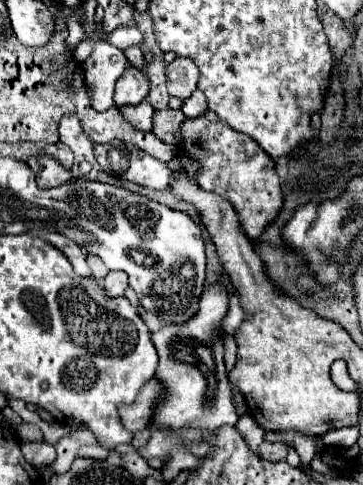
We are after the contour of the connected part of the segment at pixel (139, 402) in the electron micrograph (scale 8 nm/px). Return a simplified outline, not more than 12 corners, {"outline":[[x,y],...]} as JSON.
{"outline":[[151,377],[131,405],[119,405],[129,433],[147,429],[159,381]]}

